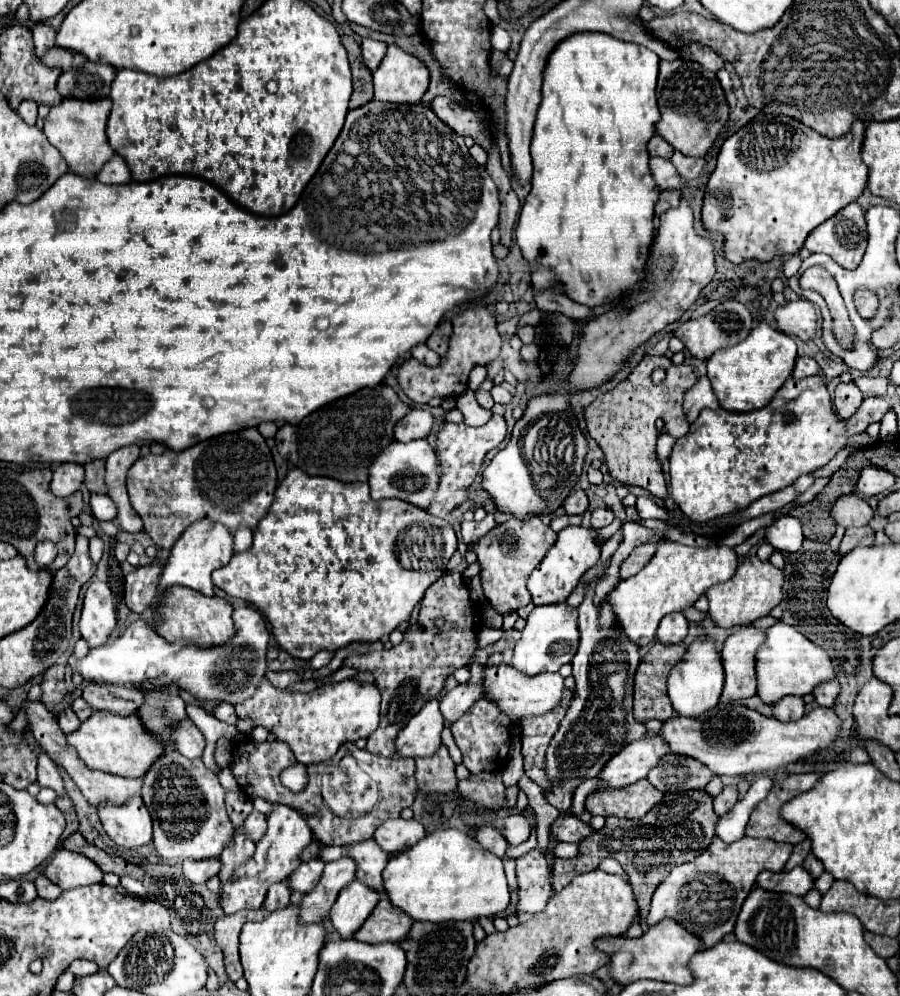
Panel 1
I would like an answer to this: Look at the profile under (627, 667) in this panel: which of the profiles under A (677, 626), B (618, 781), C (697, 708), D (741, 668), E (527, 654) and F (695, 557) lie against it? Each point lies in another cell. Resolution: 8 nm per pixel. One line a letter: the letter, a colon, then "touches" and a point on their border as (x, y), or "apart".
A: apart
B: touches (620, 751)
C: apart
D: apart
E: touches (579, 634)
F: touches (620, 627)

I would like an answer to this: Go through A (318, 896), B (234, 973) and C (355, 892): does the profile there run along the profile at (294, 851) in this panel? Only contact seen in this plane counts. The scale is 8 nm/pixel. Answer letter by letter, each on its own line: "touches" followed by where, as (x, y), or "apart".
A: apart
B: touches (243, 910)
C: apart

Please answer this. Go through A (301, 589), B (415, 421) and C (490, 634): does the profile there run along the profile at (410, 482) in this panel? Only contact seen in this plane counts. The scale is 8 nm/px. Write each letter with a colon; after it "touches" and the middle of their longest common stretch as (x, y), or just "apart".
A: touches (392, 498)
B: touches (409, 441)
C: apart

